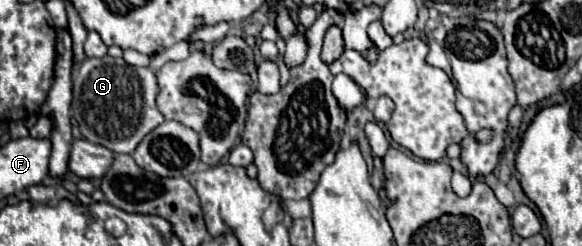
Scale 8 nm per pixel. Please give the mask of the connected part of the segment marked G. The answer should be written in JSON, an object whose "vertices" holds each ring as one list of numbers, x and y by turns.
{"vertices":[[105,55,85,59,73,73,73,117,79,123,81,135,113,153,133,153,141,139,165,121,155,103,157,95,159,85,155,73,149,67,131,67,121,57,113,59]]}

